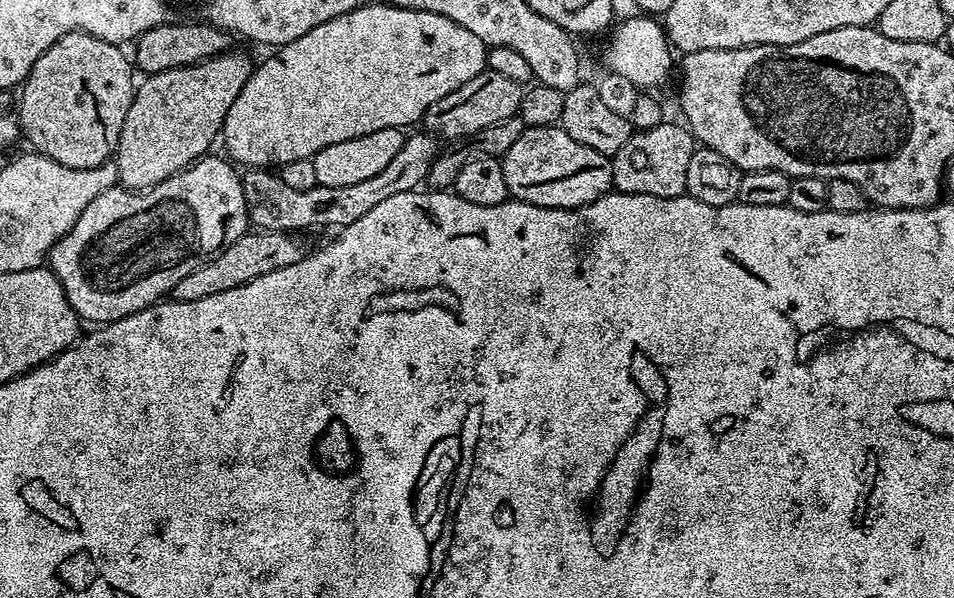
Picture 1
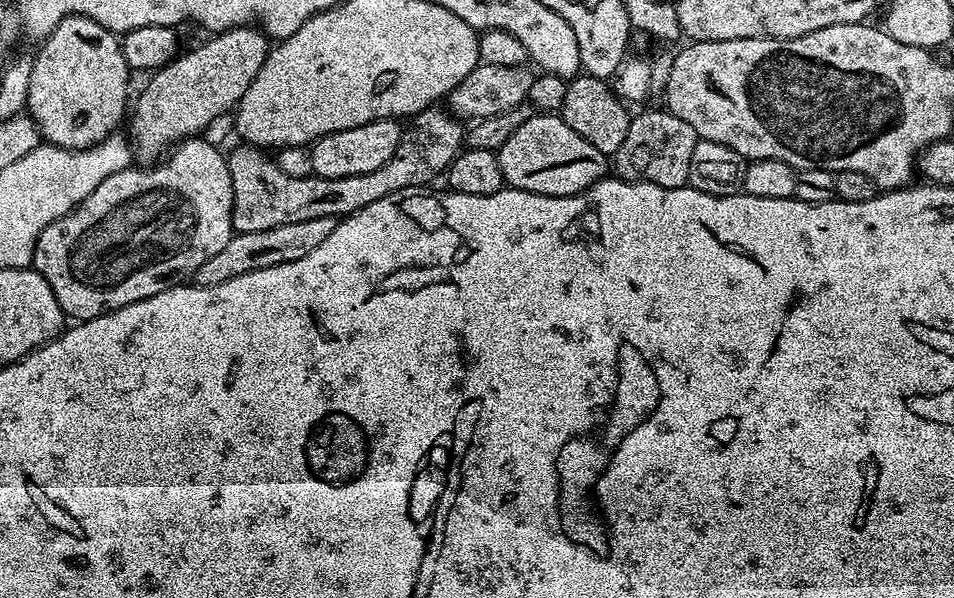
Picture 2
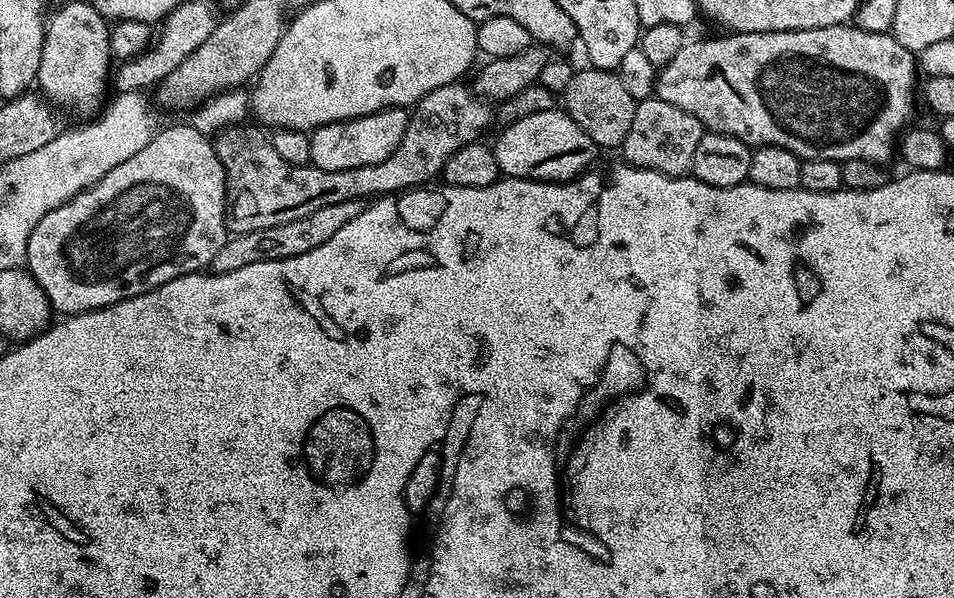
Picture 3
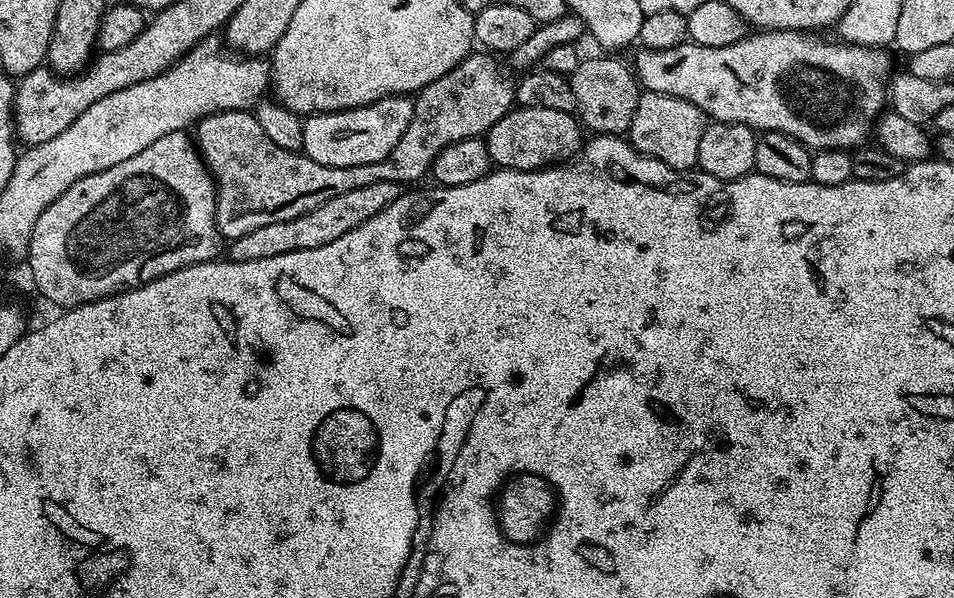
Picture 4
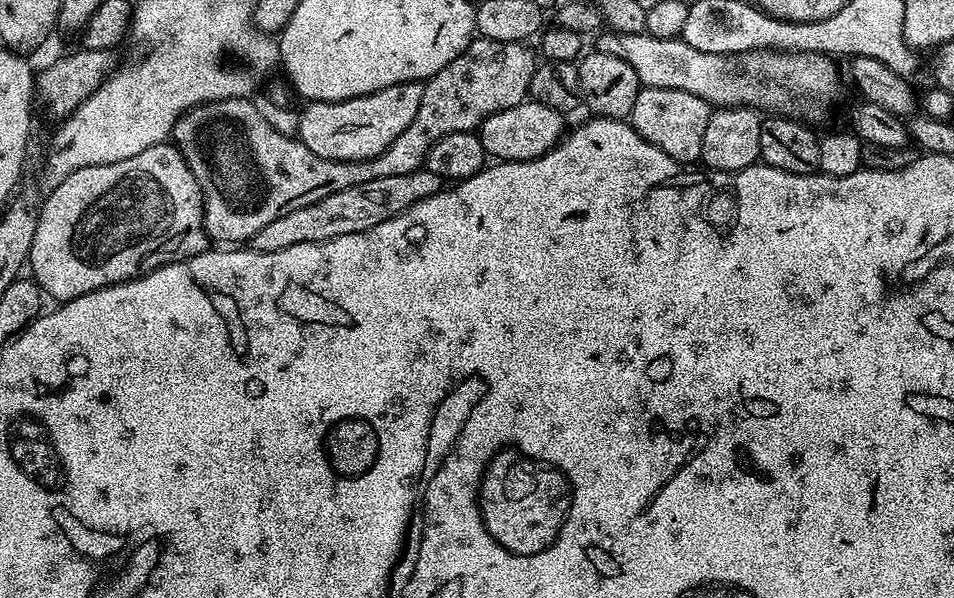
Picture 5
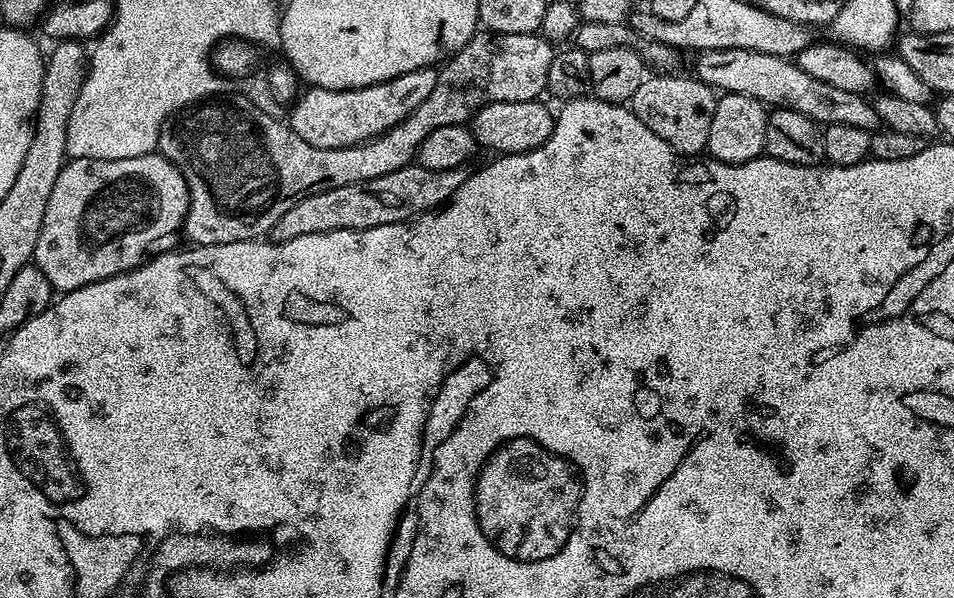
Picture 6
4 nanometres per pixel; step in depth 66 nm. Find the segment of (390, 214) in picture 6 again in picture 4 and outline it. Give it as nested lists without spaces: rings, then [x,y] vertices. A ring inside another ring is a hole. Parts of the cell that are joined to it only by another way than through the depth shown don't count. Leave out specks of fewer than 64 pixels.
[[[374,182],[371,186],[358,186],[358,190],[338,194],[338,198],[330,198],[330,202],[322,202],[322,206],[306,214],[298,214],[298,218],[290,218],[286,222],[270,222],[270,226],[258,226],[258,230],[242,234],[242,238],[227,245],[227,255],[238,262],[258,262],[258,258],[278,258],[278,254],[326,246],[326,242],[334,242],[334,238],[350,234],[350,230],[362,226],[362,222],[370,222],[374,214],[386,210],[386,206],[395,202],[401,191],[401,185],[394,182]]]

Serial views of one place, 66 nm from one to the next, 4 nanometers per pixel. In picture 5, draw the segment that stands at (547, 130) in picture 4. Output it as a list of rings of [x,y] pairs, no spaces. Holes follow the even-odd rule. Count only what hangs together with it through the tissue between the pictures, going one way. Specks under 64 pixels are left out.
[[[529,98],[518,106],[510,106],[510,110],[490,114],[480,124],[478,135],[485,153],[493,161],[533,160],[560,143],[566,132],[564,120],[565,117],[558,110]]]

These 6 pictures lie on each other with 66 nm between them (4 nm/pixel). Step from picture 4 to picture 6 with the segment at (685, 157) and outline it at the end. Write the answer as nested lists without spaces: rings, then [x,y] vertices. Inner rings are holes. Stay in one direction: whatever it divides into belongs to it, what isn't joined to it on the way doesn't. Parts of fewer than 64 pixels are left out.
[[[648,74],[644,81],[634,90],[630,107],[632,113],[662,142],[666,142],[681,156],[696,158],[707,149],[710,138],[710,118],[714,118],[717,93],[709,84],[697,80],[695,75],[672,76],[676,74]]]

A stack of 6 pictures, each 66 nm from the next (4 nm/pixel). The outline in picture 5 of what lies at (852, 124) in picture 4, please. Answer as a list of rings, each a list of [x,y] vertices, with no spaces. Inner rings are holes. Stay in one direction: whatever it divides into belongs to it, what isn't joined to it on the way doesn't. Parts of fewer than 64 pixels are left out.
[[[604,30],[596,38],[595,51],[614,54],[614,58],[630,62],[643,87],[686,90],[690,94],[698,94],[698,98],[716,108],[751,106],[764,110],[769,104],[773,113],[785,118],[805,116],[800,118],[820,120],[827,114],[832,100],[840,96],[841,69],[840,72],[836,69],[837,61],[833,57],[823,56],[820,52],[769,50],[741,52],[734,57],[694,50],[685,40],[656,37],[646,31],[626,34]]]

